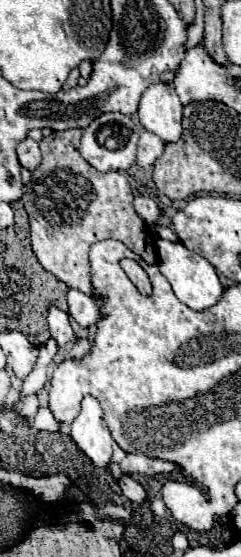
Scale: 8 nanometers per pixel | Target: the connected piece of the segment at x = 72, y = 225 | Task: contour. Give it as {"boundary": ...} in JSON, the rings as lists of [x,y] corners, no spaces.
{"boundary":[[[81,130],[53,132],[51,144],[41,144],[43,162],[33,170],[31,182],[25,186],[23,204],[31,224],[31,246],[39,264],[75,288],[93,296],[89,248],[95,242],[113,238],[137,252],[147,264],[157,262],[155,242],[149,240],[145,222],[133,210],[133,192],[121,172],[97,172],[79,154]]]}

